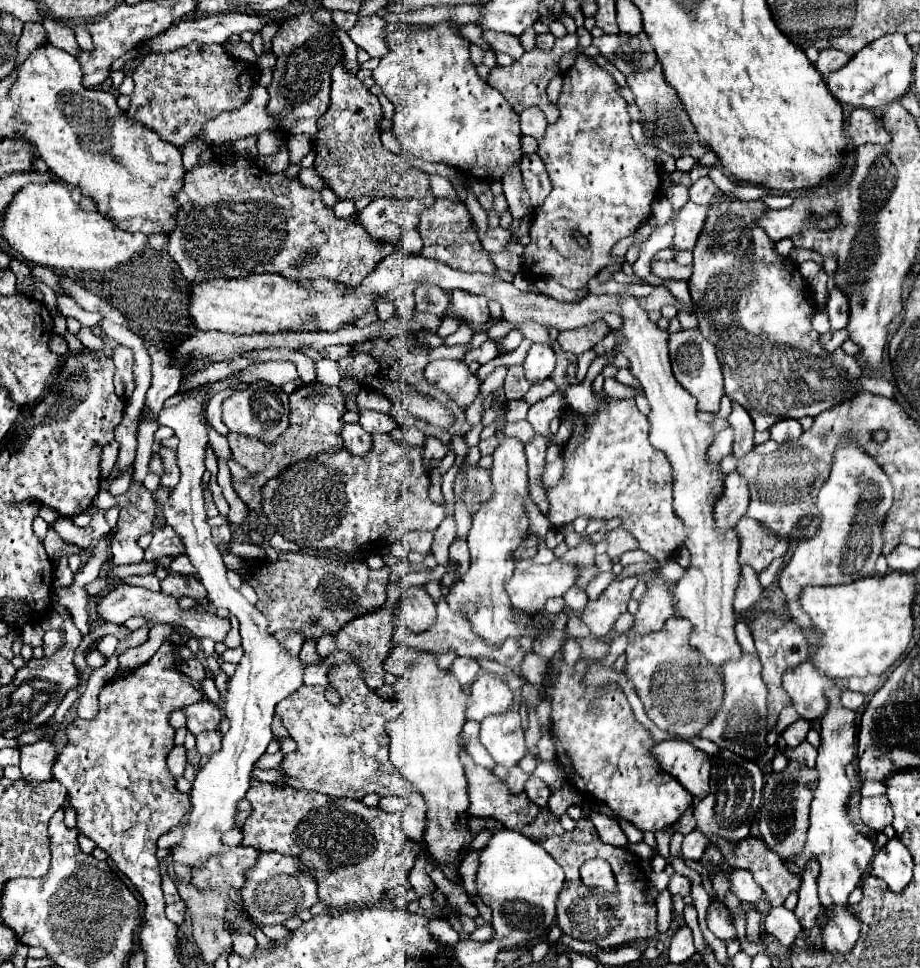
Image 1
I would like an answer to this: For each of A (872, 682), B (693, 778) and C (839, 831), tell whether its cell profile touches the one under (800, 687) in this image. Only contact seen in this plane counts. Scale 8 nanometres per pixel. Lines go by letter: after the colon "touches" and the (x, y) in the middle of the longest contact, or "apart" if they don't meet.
A: apart
B: apart
C: touches (826, 701)

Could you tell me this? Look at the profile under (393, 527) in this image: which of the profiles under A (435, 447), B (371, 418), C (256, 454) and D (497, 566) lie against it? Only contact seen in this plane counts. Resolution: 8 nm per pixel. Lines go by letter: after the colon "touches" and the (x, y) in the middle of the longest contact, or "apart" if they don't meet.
A: touches (422, 460)
B: touches (380, 433)
C: touches (280, 475)
D: apart

